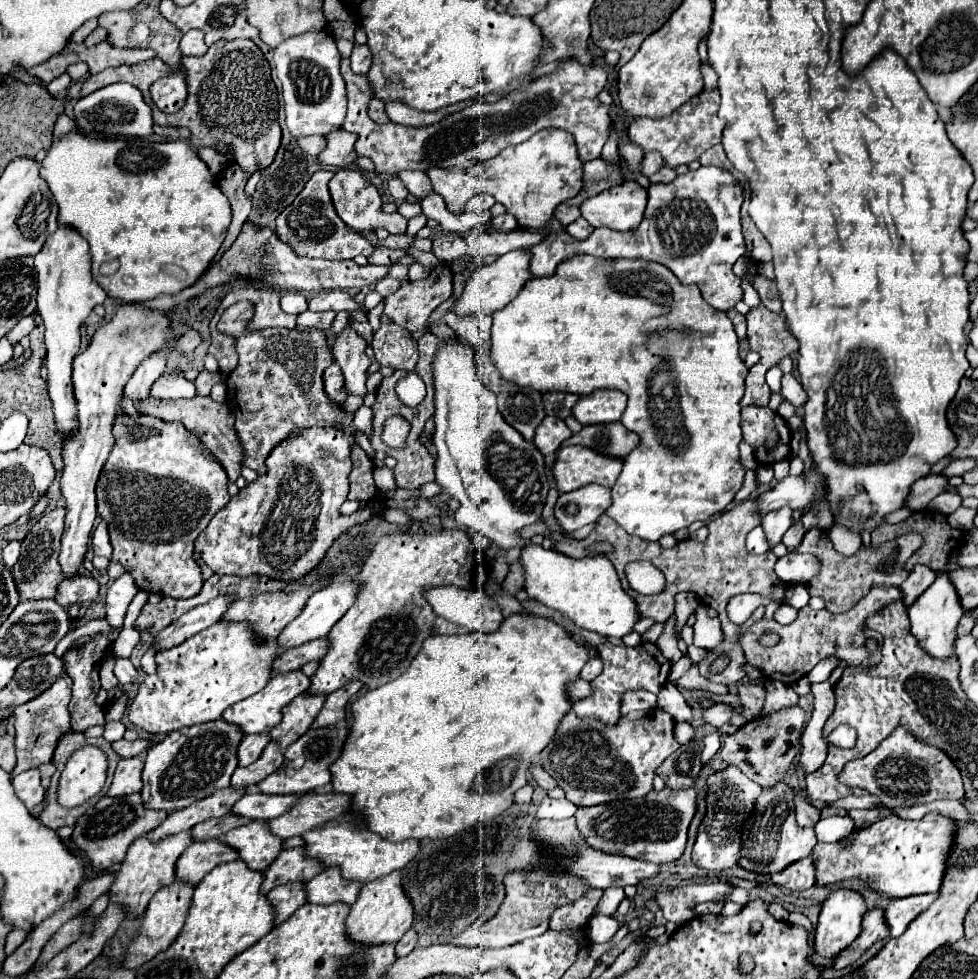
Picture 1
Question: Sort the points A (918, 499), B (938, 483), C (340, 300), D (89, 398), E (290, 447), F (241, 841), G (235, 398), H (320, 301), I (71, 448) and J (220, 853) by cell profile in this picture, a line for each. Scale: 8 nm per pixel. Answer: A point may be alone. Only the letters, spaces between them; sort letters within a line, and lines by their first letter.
A B
C H
D I
E
F
G
J

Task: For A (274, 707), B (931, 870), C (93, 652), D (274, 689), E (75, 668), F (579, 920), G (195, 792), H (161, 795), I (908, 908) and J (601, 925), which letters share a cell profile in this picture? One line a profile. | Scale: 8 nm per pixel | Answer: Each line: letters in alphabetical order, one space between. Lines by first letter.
A D
B
C E
F
G H
I
J

